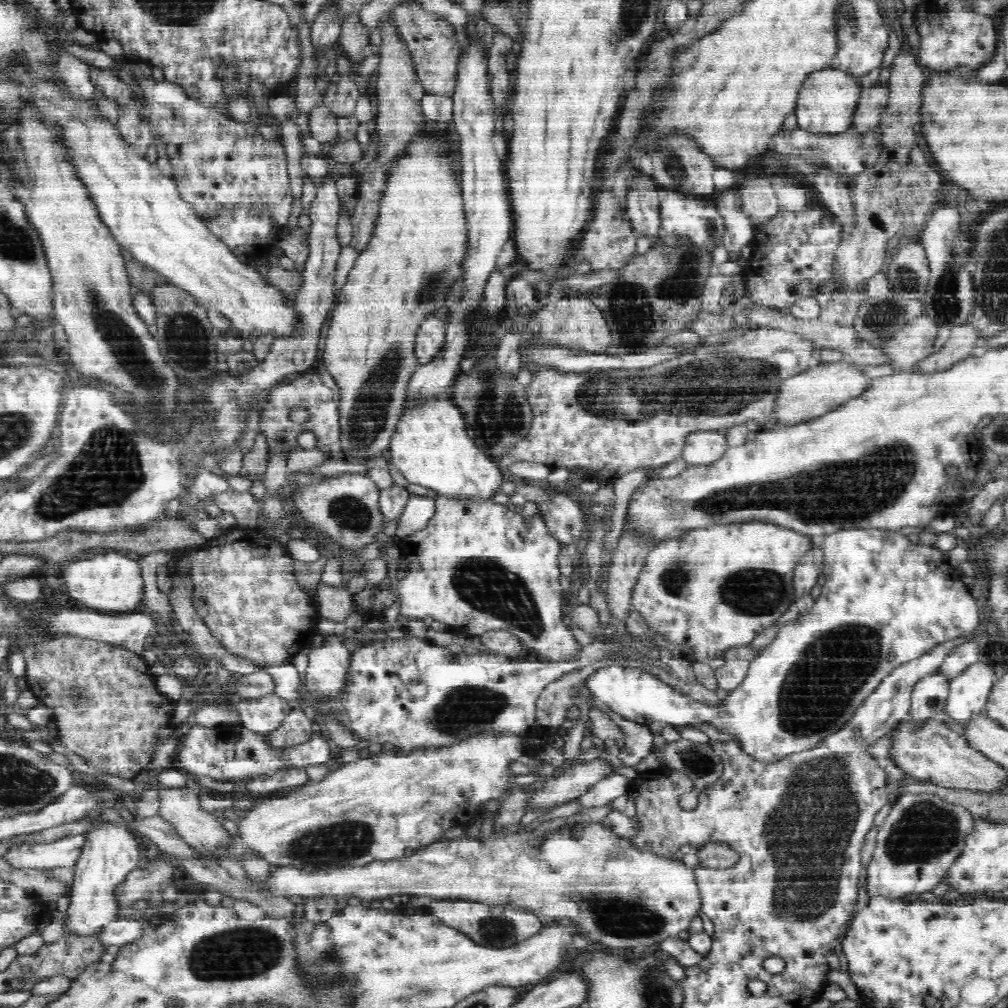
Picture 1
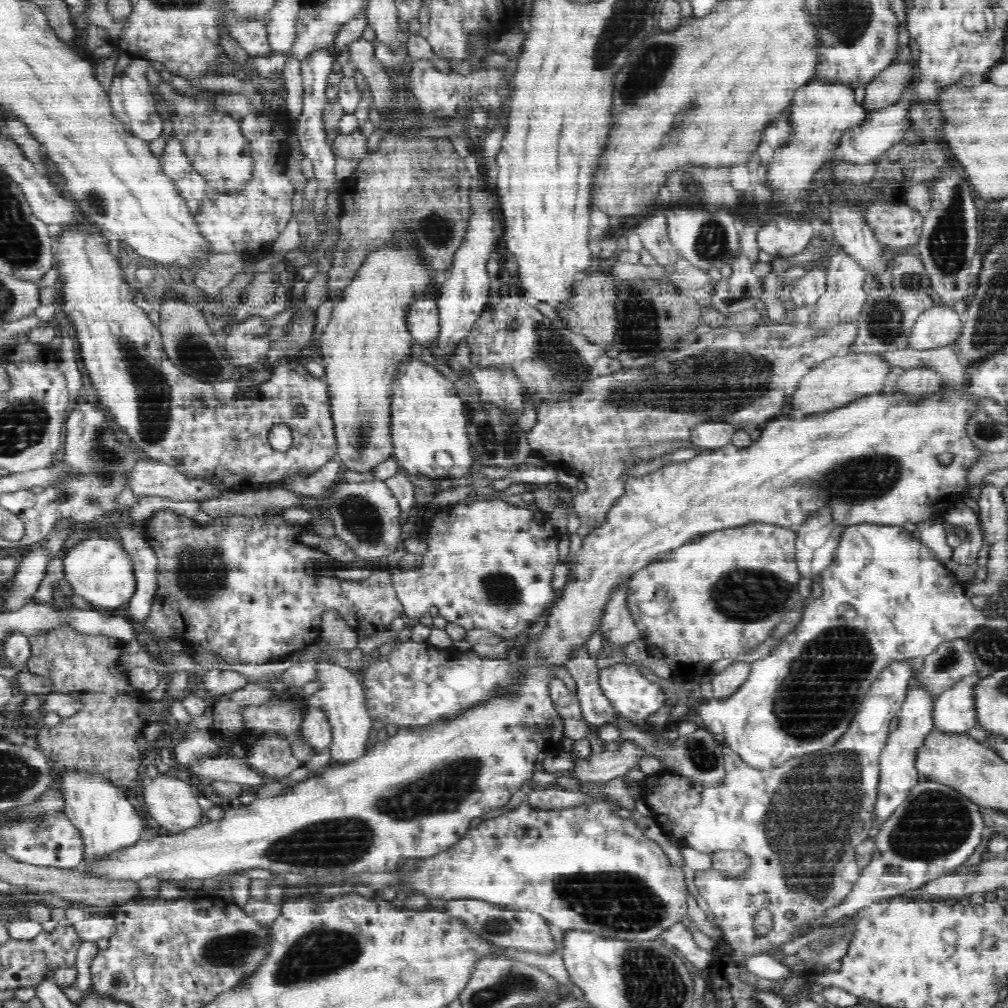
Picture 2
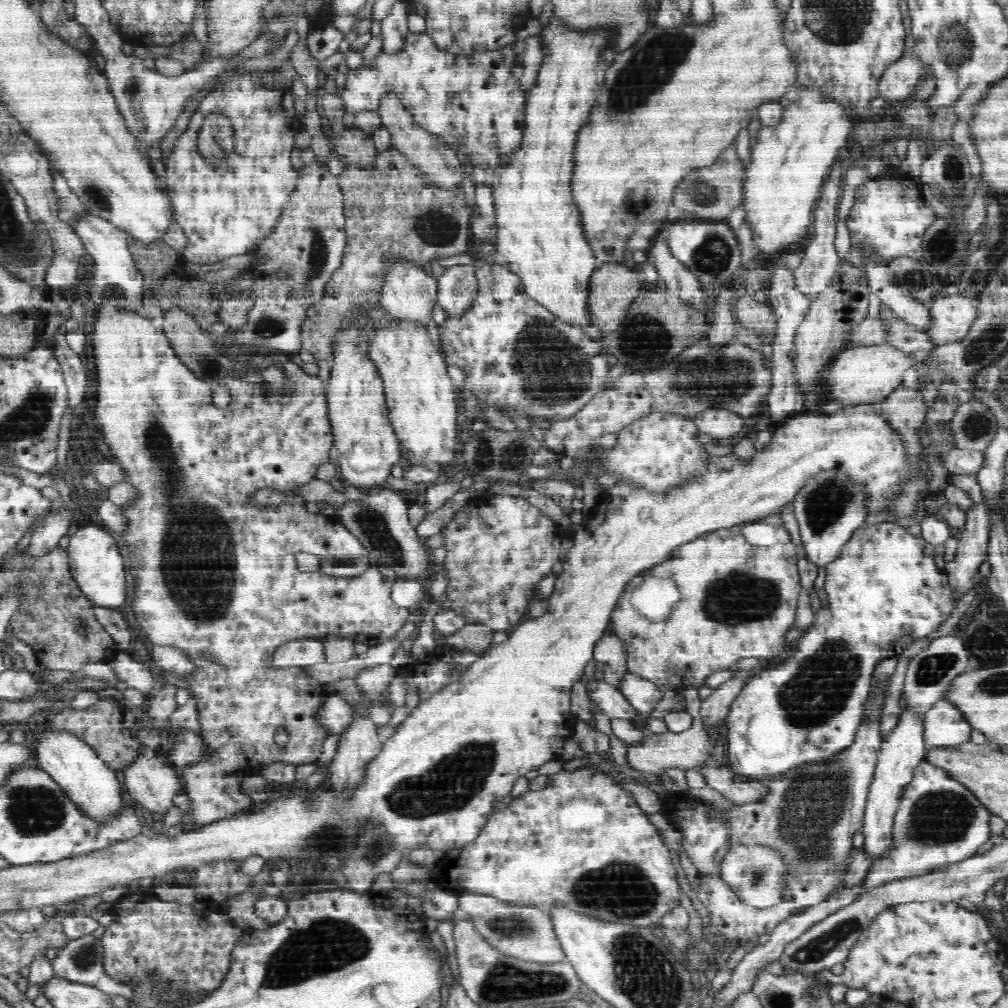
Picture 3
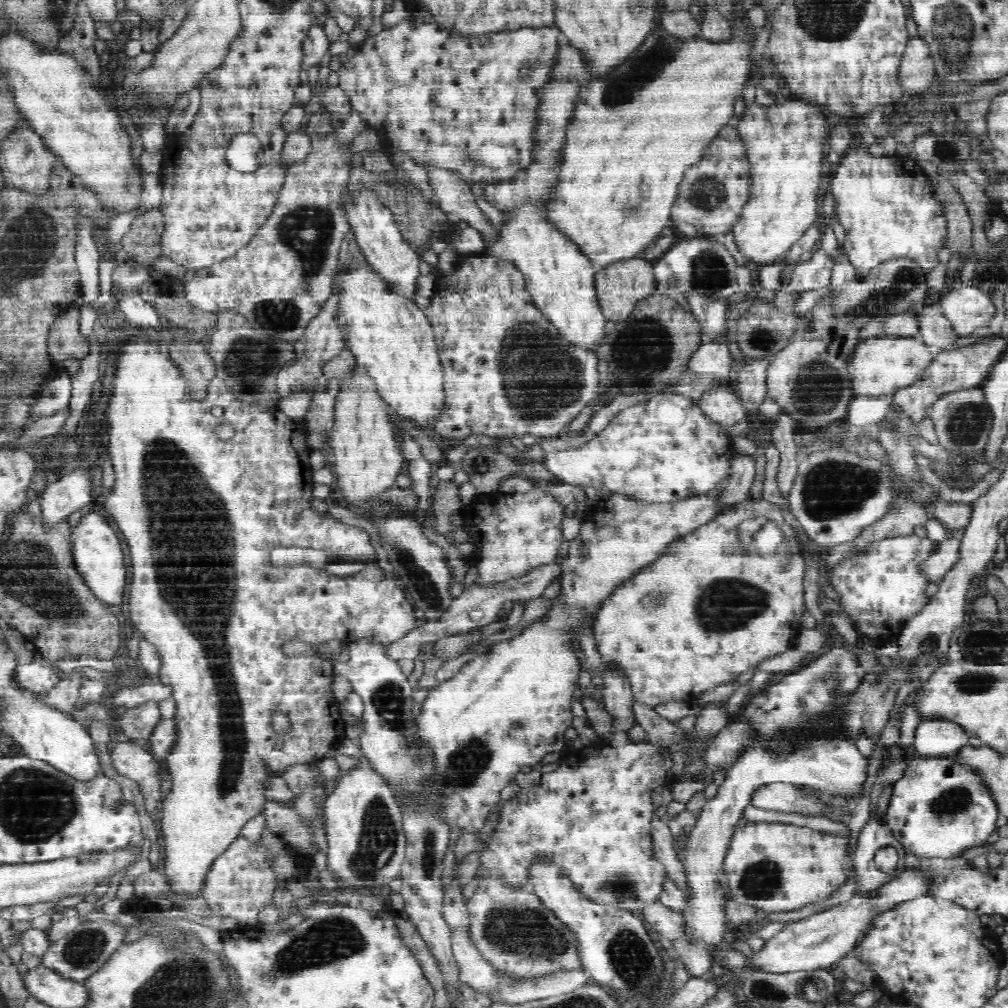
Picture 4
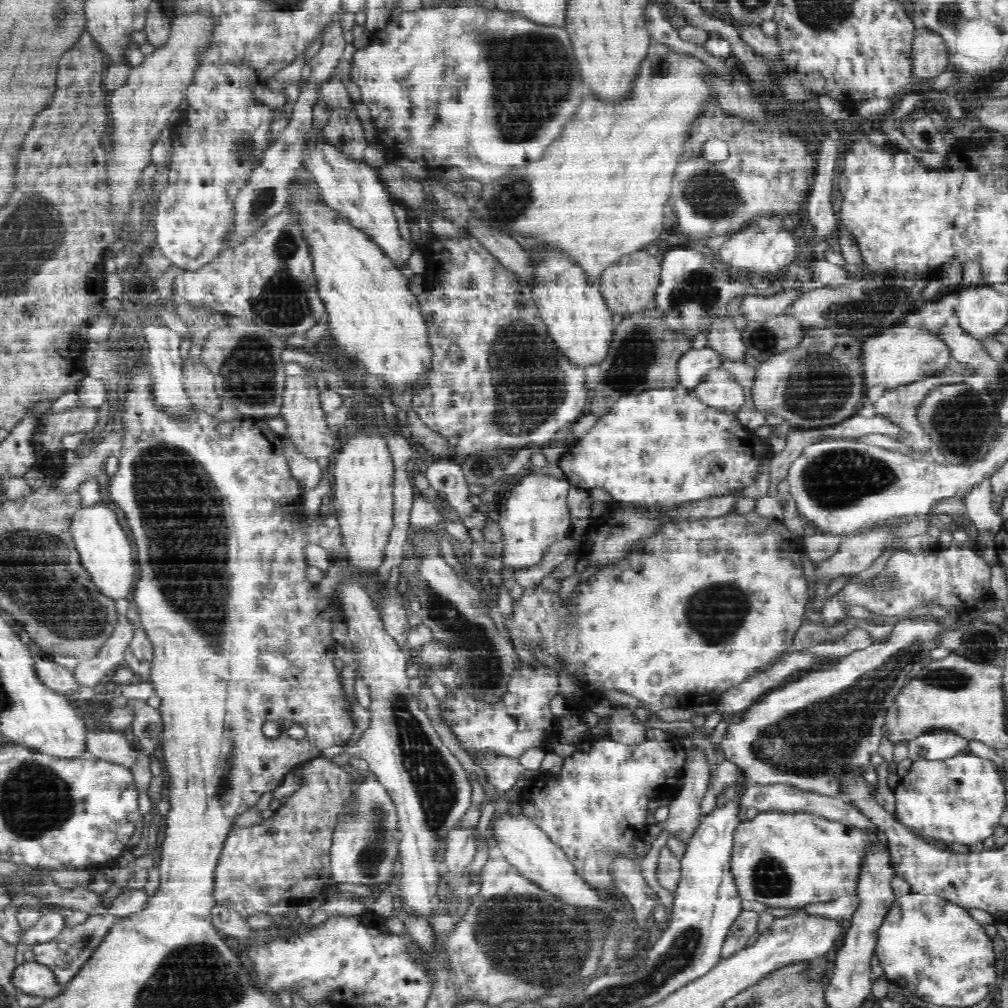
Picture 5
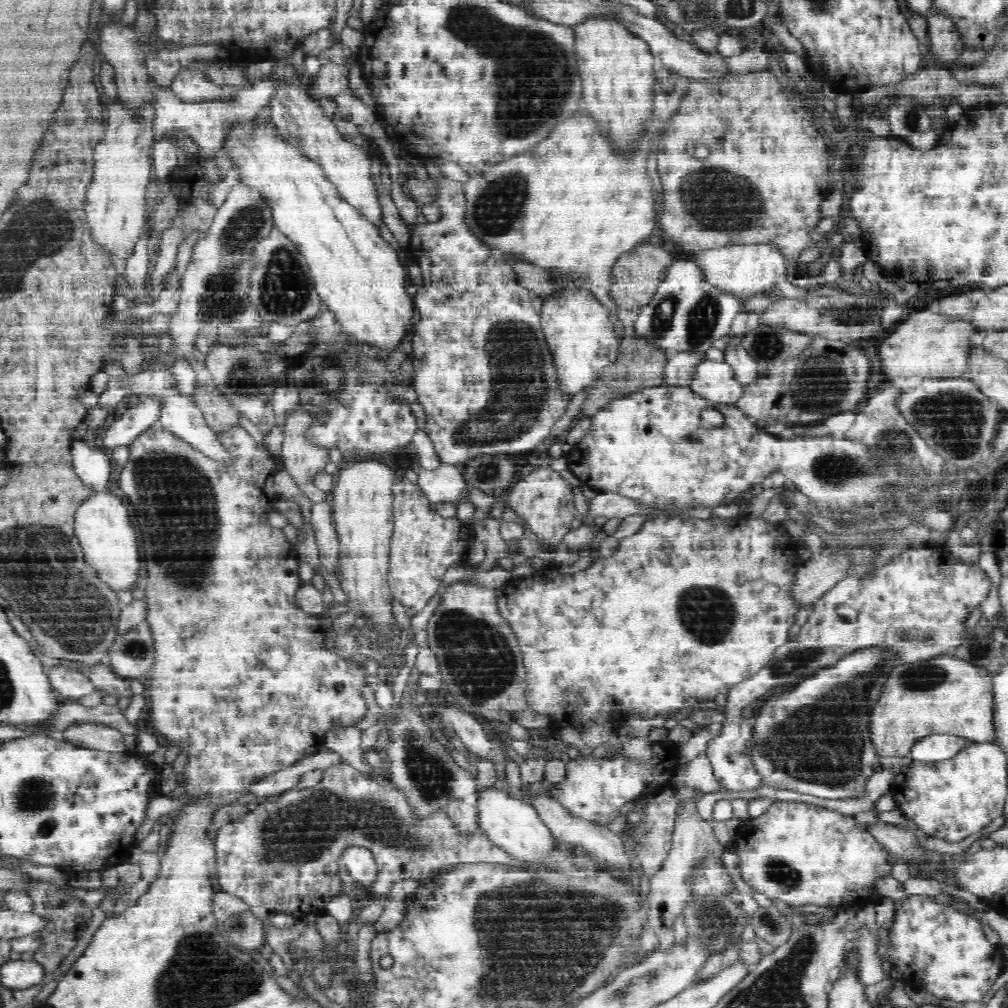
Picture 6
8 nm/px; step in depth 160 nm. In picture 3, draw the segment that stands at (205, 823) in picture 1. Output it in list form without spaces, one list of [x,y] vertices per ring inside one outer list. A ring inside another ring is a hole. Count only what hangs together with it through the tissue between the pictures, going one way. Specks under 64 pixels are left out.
[[[133,757],[119,773],[125,795],[140,807],[161,816],[173,806],[173,797],[181,789],[179,776],[161,758]]]

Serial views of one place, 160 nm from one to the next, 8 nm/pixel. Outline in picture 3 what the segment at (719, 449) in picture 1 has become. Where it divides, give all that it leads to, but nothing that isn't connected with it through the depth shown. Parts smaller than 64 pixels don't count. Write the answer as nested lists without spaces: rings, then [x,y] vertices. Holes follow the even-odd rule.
[[[722,406],[707,407],[693,418],[700,427],[700,432],[707,433],[718,440],[726,436],[738,437],[742,428],[746,427],[746,420],[746,416]]]

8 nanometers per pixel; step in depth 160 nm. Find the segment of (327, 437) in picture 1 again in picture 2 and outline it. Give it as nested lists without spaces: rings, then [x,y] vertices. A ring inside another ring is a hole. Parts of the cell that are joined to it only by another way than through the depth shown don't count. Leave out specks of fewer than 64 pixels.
[[[76,229],[62,232],[59,241],[53,239],[53,249],[54,252],[58,253],[60,263],[62,263],[62,266],[60,266],[60,275],[62,276],[60,276],[58,287],[62,290],[64,302],[63,306],[58,306],[60,316],[70,320],[70,329],[73,330],[73,335],[79,340],[82,360],[87,368],[89,378],[94,382],[94,388],[96,388],[95,397],[98,398],[96,405],[98,406],[100,404],[106,410],[106,416],[112,416],[112,419],[109,420],[114,420],[122,428],[122,432],[130,438],[130,442],[142,454],[142,458],[140,458],[142,461],[158,462],[162,465],[168,465],[176,473],[180,473],[180,475],[186,477],[186,479],[190,479],[190,481],[202,481],[203,484],[210,485],[216,493],[222,496],[226,493],[243,493],[257,489],[285,486],[292,479],[297,479],[298,477],[306,478],[314,474],[321,466],[324,466],[330,459],[337,456],[337,444],[330,414],[327,381],[321,377],[313,377],[299,360],[281,360],[271,366],[271,377],[267,380],[268,396],[262,396],[262,392],[258,390],[258,386],[248,385],[248,394],[244,391],[240,393],[242,394],[242,398],[236,396],[230,402],[220,402],[220,400],[216,400],[216,392],[214,392],[214,384],[212,382],[200,382],[200,380],[188,376],[181,367],[174,366],[170,362],[170,358],[168,358],[169,354],[166,354],[164,348],[162,348],[163,338],[160,336],[160,330],[150,322],[148,313],[141,310],[134,303],[133,291],[123,280],[117,259],[111,256],[111,253],[107,250],[107,244],[104,243],[104,239],[100,235],[94,235],[94,233],[90,235],[86,231],[76,231]],[[278,425],[286,425],[290,429],[290,433],[292,433],[292,446],[286,448],[286,450],[276,450],[269,441],[270,431]]]

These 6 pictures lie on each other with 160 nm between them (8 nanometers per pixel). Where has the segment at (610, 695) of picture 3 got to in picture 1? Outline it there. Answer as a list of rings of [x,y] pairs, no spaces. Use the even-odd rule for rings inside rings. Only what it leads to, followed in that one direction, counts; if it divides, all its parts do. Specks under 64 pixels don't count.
[[[478,496],[436,497],[434,516],[427,525],[406,538],[412,552],[408,574],[401,579],[390,578],[386,584],[398,591],[399,614],[408,620],[420,621],[426,616],[446,623],[450,630],[459,629],[480,635],[488,629],[506,631],[520,639],[525,649],[538,651],[550,662],[579,661],[584,646],[576,641],[562,606],[562,585],[559,582],[558,555],[560,542],[542,514],[524,518],[514,512],[511,504],[499,504],[492,498]]]

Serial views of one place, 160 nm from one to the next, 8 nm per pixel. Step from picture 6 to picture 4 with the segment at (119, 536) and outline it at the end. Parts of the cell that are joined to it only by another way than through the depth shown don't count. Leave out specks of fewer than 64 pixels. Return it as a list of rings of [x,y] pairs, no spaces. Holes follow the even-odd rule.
[[[104,511],[89,512],[78,520],[78,524],[73,528],[71,542],[73,546],[73,555],[78,572],[83,576],[86,584],[92,589],[92,592],[104,602],[112,604],[121,604],[126,592],[126,558],[122,550],[118,532],[106,521]]]

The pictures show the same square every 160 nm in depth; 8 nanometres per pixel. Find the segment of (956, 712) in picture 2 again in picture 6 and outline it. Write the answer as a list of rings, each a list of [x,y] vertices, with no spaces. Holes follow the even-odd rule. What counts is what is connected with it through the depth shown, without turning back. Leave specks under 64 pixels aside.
[[[932,735],[918,741],[911,750],[910,757],[913,760],[938,763],[954,758],[968,743],[966,739],[953,735]]]

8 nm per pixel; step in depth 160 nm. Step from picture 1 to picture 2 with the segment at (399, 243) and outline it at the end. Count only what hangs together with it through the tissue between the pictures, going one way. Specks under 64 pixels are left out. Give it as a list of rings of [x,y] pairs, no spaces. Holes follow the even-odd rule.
[[[382,250],[362,268],[324,328],[320,339],[324,380],[328,386],[337,457],[343,470],[366,474],[388,458],[394,458],[390,430],[391,379],[396,363],[415,348],[403,310],[424,287],[433,284],[434,278],[407,250]]]

